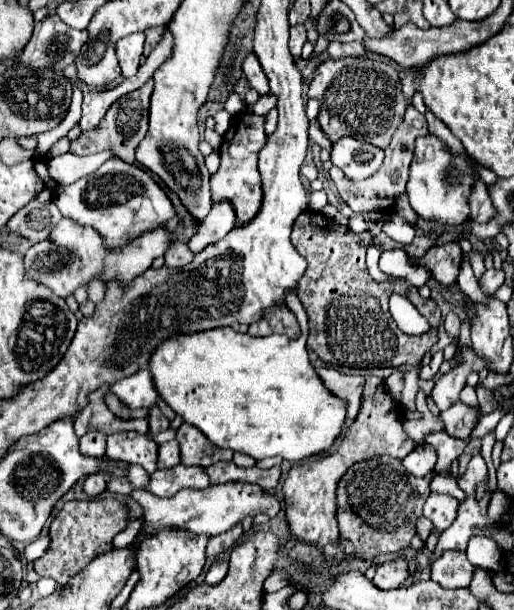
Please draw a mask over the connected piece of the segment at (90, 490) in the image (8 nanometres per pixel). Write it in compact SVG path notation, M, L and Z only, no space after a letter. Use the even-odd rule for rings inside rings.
M92 474L86 478L86 482L83 484L84 494L86 496L98 496L106 490L106 474Z

